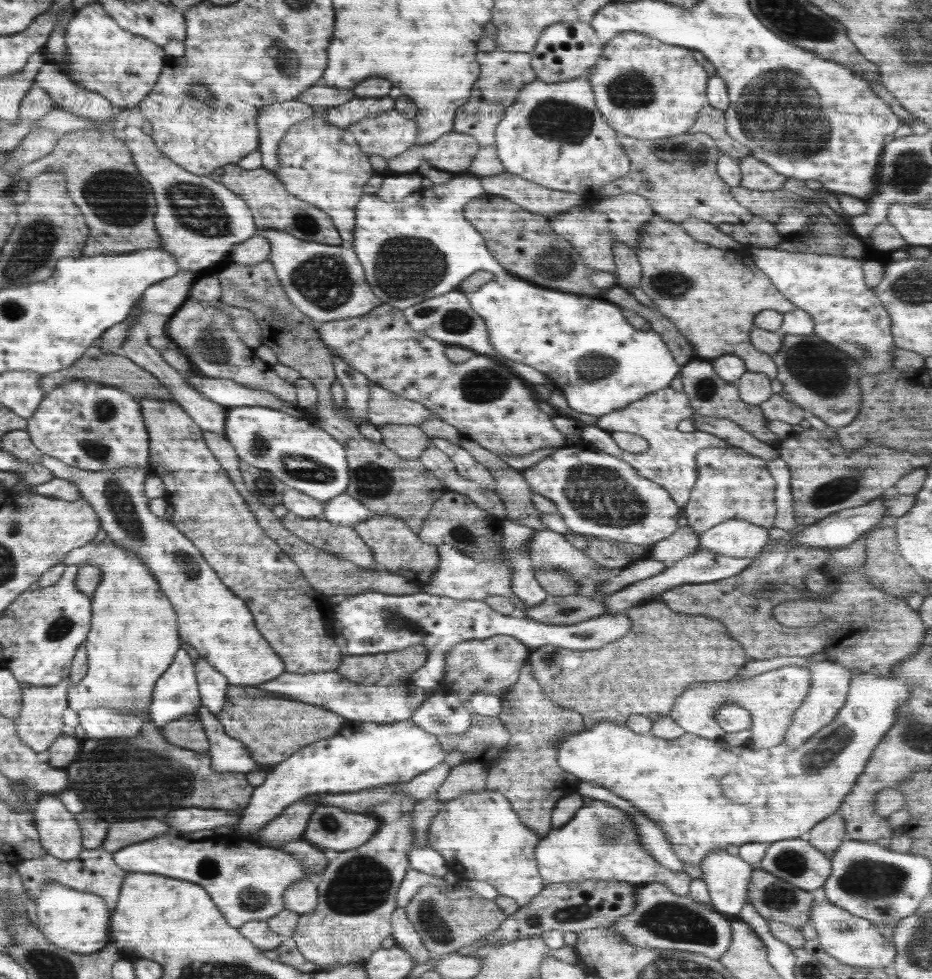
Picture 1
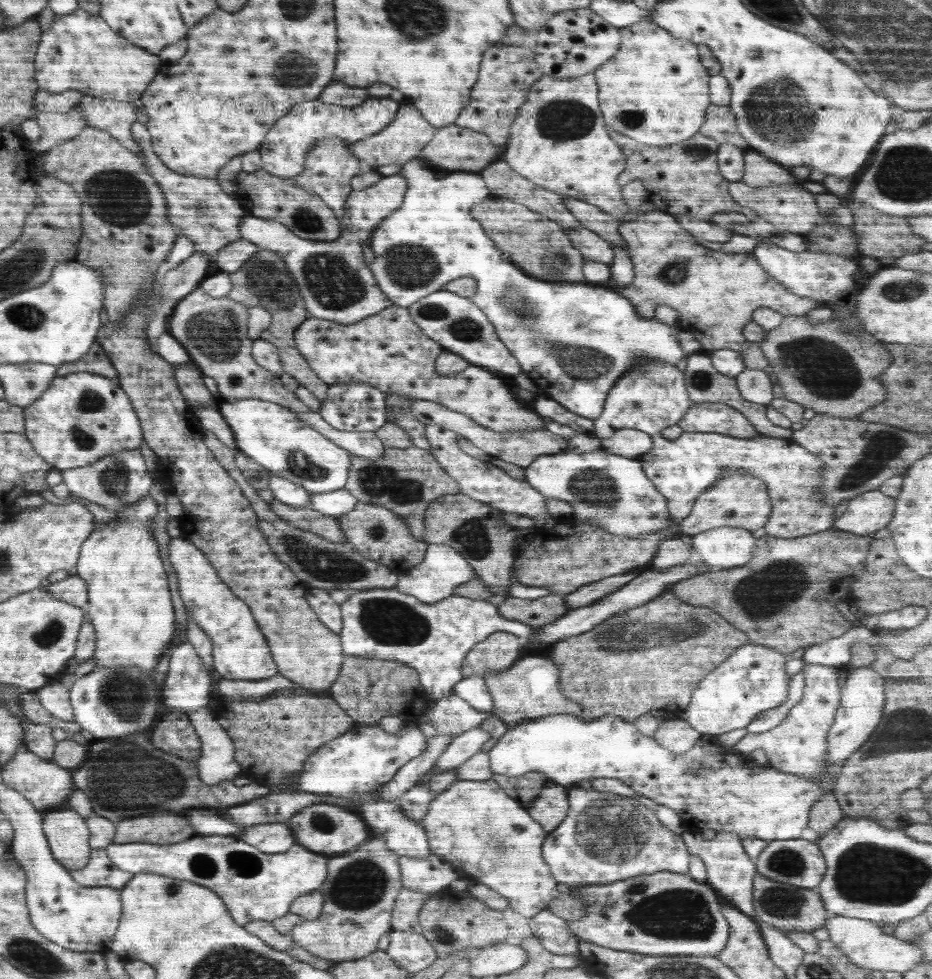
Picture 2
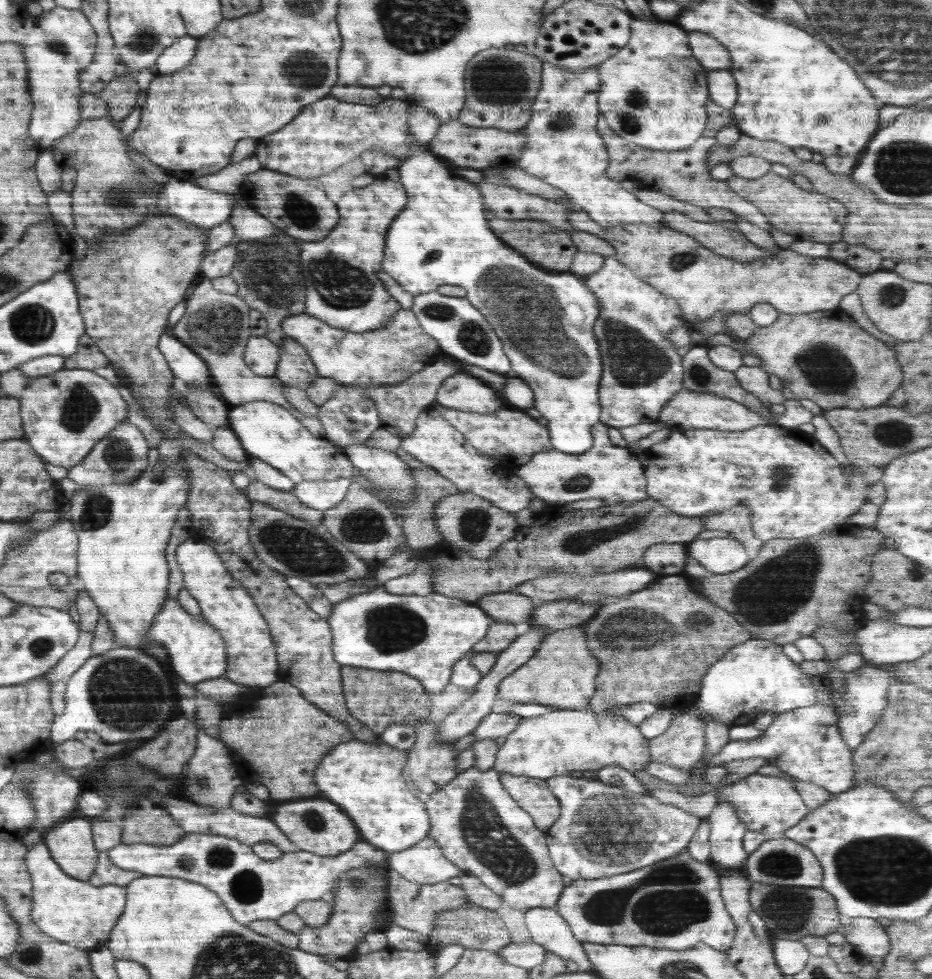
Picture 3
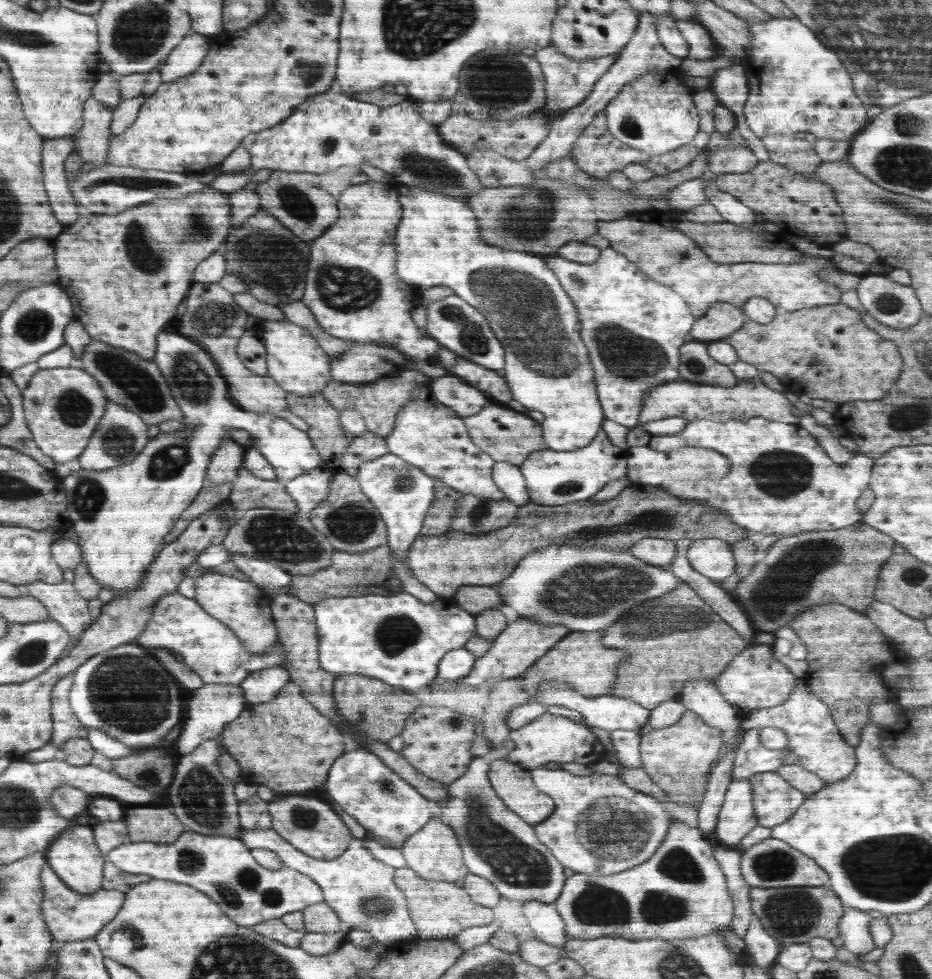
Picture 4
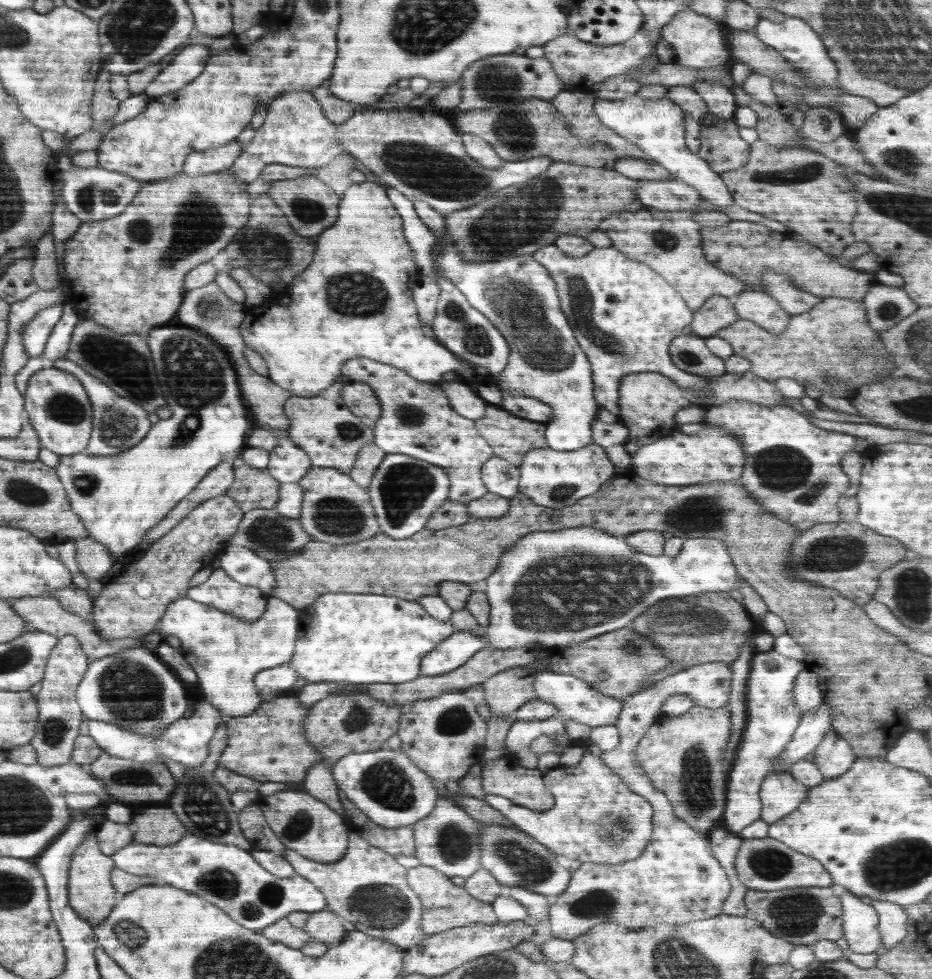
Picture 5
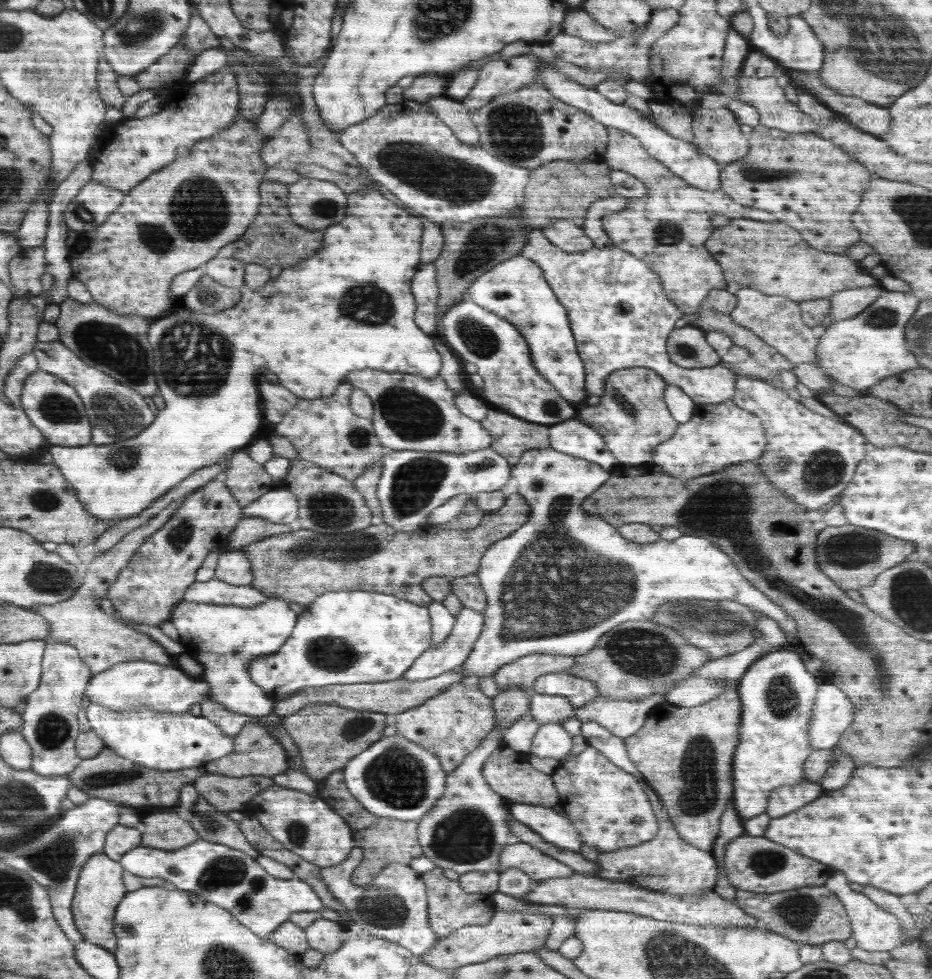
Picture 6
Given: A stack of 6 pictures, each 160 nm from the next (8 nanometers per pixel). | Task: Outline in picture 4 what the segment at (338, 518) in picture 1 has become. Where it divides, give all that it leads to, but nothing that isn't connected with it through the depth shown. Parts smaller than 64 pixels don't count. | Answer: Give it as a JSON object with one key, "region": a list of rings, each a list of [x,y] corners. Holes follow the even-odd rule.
{"region":[[[315,468],[284,483],[285,491],[296,503],[297,514],[308,516],[311,510],[328,496],[329,482],[335,474]]]}

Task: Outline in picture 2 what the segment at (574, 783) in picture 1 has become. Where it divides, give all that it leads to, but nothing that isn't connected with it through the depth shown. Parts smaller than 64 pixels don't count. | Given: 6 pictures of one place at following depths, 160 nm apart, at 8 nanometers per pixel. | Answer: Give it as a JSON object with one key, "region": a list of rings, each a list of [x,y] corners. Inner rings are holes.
{"region":[[[546,651],[528,654],[522,657],[512,668],[500,670],[496,674],[484,676],[490,697],[494,699],[493,715],[498,717],[508,729],[519,725],[520,721],[531,721],[535,718],[556,714],[568,714],[579,717],[582,713],[580,704],[568,700],[560,692],[559,670]],[[532,771],[521,778],[508,778],[502,774],[492,774],[491,779],[500,785],[500,788],[510,797],[516,799],[524,808],[539,795],[542,785],[554,783],[548,781],[542,773]]]}

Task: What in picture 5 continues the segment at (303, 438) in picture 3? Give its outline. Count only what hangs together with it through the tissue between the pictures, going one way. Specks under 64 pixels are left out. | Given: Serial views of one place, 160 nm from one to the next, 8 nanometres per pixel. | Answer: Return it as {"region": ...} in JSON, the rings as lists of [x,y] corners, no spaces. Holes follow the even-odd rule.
{"region":[[[164,324],[150,331],[147,345],[155,364],[160,394],[170,407],[171,415],[159,419],[147,437],[127,452],[112,457],[94,457],[86,450],[75,455],[59,455],[59,464],[55,467],[71,501],[71,509],[87,527],[88,537],[108,548],[115,562],[128,559],[143,538],[176,503],[195,489],[203,476],[225,459],[226,454],[246,448],[245,441],[253,428],[270,429],[268,425],[257,424],[253,418],[242,398],[235,372],[230,372],[229,354],[212,338],[184,324]],[[277,431],[279,445],[270,452],[266,470],[280,484],[298,482],[313,467],[308,455],[286,432]]]}

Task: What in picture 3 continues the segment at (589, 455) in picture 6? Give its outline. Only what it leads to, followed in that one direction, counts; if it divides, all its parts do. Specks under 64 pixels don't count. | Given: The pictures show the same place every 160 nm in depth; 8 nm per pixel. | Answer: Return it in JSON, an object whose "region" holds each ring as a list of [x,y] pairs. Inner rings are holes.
{"region":[[[429,152],[420,155],[412,155],[407,158],[398,168],[402,187],[408,192],[408,204],[406,208],[394,218],[392,226],[388,228],[386,233],[384,258],[382,259],[382,268],[388,276],[391,276],[396,282],[413,296],[437,291],[440,286],[453,285],[460,286],[466,291],[465,298],[468,299],[472,306],[475,306],[484,318],[491,324],[495,330],[496,336],[502,341],[504,354],[510,360],[511,369],[516,372],[516,376],[521,378],[531,388],[534,393],[533,407],[540,412],[541,416],[548,420],[548,433],[550,433],[550,444],[554,450],[566,454],[580,454],[590,450],[593,445],[593,436],[591,429],[594,425],[600,423],[601,406],[599,403],[599,382],[601,381],[603,362],[600,360],[598,343],[595,334],[591,331],[594,321],[599,317],[600,307],[599,300],[592,291],[582,283],[580,277],[572,272],[556,272],[547,271],[542,267],[537,267],[534,263],[524,258],[521,252],[509,246],[504,246],[504,242],[500,240],[496,233],[490,230],[486,218],[484,218],[484,210],[482,204],[482,196],[480,196],[480,186],[473,184],[464,178],[454,178],[452,174],[448,174],[448,170],[439,162],[438,157]]]}

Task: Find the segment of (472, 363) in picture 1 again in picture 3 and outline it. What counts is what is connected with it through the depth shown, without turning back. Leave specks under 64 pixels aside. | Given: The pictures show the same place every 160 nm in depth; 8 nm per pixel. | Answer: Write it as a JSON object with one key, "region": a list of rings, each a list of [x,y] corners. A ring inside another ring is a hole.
{"region":[[[402,308],[384,328],[360,333],[330,326],[306,312],[286,317],[281,327],[286,336],[307,350],[320,377],[346,386],[397,385],[432,364],[441,353],[439,344],[424,332],[415,314]],[[462,370],[442,381],[435,400],[449,409],[480,414],[495,413],[500,407],[509,407],[499,391]]]}

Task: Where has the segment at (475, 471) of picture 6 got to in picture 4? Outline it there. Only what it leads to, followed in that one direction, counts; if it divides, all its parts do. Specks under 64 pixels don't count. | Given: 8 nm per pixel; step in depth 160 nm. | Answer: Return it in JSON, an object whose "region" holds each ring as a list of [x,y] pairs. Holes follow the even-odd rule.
{"region":[[[388,452],[359,466],[356,478],[360,483],[362,492],[378,509],[381,518],[386,523],[387,543],[395,556],[395,562],[390,564],[390,568],[401,580],[403,590],[419,598],[422,602],[438,600],[439,596],[435,592],[413,577],[409,564],[407,564],[407,556],[405,556],[412,541],[420,535],[426,513],[433,504],[437,480],[428,476],[421,468],[406,462],[397,454]],[[506,461],[495,462],[491,475],[496,486],[505,494],[505,498],[508,498],[510,502],[519,507],[530,501],[525,478],[521,473],[520,467]]]}

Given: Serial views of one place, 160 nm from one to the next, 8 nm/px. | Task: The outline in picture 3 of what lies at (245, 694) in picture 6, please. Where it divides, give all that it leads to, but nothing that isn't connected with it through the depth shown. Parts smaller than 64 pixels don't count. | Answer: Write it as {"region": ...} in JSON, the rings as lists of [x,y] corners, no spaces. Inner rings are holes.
{"region":[[[169,595],[163,602],[163,610],[158,614],[156,622],[151,626],[149,635],[152,643],[158,643],[164,647],[168,654],[168,663],[178,679],[184,680],[185,684],[196,686],[202,681],[209,681],[225,677],[226,674],[226,648],[224,640],[214,627],[206,620],[191,615],[178,599]]]}

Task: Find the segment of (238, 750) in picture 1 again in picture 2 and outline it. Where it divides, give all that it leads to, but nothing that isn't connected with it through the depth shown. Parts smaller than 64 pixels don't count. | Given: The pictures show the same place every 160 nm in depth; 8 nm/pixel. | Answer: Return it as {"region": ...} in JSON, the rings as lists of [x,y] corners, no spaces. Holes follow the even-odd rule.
{"region":[[[207,707],[185,713],[201,742],[201,755],[196,761],[200,779],[210,786],[222,781],[233,782],[242,774],[242,769],[235,761],[232,739],[216,720],[216,715]]]}

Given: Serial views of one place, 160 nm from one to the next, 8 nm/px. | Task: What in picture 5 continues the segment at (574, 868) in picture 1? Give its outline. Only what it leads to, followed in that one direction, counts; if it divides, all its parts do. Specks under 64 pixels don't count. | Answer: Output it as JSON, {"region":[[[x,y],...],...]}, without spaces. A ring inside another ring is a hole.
{"region":[[[801,671],[794,681],[792,704],[800,710],[800,715],[808,714],[824,702],[818,676],[814,671]],[[834,730],[824,735],[813,753],[814,764],[825,781],[842,777],[857,759],[850,744]],[[590,742],[589,746],[585,746],[582,759],[576,766],[558,766],[542,776],[542,782],[555,798],[555,805],[549,811],[536,812],[526,807],[514,809],[508,799],[491,794],[486,794],[486,804],[499,810],[517,828],[560,856],[578,859],[582,863],[606,865],[619,865],[621,862],[634,860],[643,853],[644,848],[651,841],[653,808],[648,801],[632,792],[618,774],[614,774],[608,766],[604,766],[602,753],[602,749]]]}

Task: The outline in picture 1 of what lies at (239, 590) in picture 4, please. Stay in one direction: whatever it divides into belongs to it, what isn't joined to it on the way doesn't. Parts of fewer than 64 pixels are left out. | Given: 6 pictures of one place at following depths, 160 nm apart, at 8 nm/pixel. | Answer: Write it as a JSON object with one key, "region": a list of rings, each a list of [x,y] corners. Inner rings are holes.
{"region":[[[45,454],[41,465],[51,470],[56,478],[75,484],[81,498],[96,511],[107,538],[123,549],[132,551],[152,571],[176,611],[180,643],[192,646],[234,686],[256,687],[286,672],[284,661],[257,630],[253,614],[244,600],[220,580],[194,543],[171,521],[148,512],[148,469],[124,467],[101,471],[82,470]]]}

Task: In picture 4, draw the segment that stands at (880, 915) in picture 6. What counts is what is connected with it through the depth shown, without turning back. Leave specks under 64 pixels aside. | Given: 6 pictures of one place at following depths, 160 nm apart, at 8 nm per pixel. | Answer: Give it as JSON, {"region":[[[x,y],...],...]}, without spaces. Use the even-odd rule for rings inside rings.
{"region":[[[846,908],[839,922],[839,937],[844,941],[843,947],[854,954],[864,955],[876,947],[869,931],[871,923],[869,914],[860,912],[860,910]]]}

